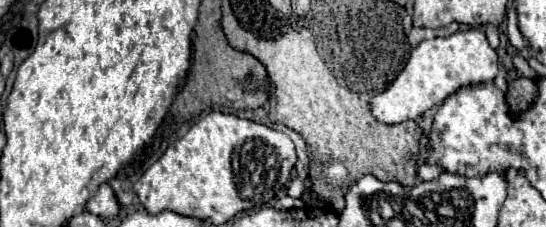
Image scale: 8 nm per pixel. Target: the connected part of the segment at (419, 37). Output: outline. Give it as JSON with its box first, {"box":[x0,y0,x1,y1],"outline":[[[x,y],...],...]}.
{"box":[408,28,446,46],"outline":[[[412,28],[412,30],[408,32],[408,42],[410,42],[410,46],[418,46],[422,40],[434,38],[434,36],[446,36],[446,28],[438,28],[438,30],[430,30],[430,28]]]}

